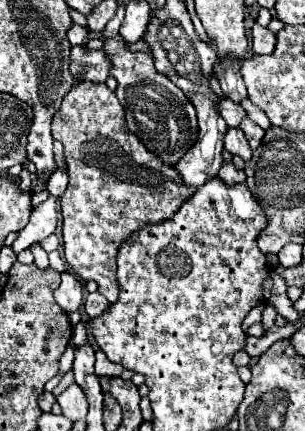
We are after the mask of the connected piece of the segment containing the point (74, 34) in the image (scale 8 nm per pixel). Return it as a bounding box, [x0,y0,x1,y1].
[67,22,87,44]

